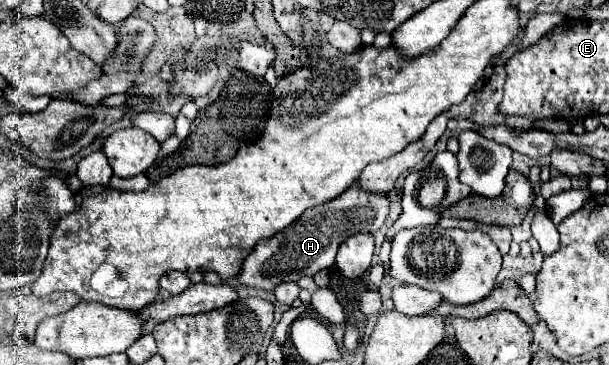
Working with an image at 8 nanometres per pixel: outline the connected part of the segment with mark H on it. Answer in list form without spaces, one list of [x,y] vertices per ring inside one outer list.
[[[358,185],[348,187],[336,199],[304,211],[284,231],[256,243],[254,251],[242,259],[242,267],[236,275],[236,283],[254,287],[260,291],[274,291],[278,283],[300,281],[306,275],[314,275],[320,269],[334,267],[334,257],[344,239],[354,233],[374,233],[382,227],[388,215],[388,199],[384,195],[372,195]]]

